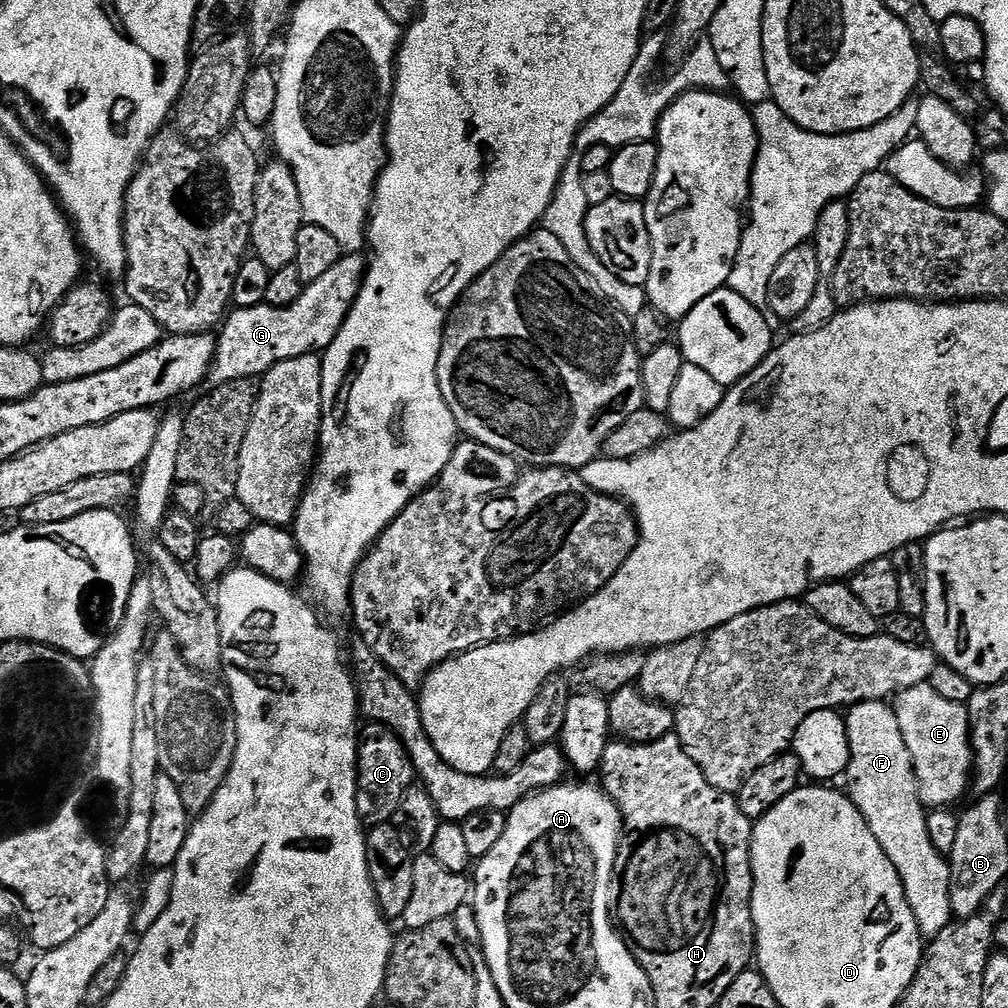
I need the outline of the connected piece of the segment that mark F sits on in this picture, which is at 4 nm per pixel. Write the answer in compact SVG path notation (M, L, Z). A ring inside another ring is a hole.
M864 700L847 709L846 723L850 742L847 795L858 806L862 818L866 818L870 834L878 838L878 846L886 850L886 858L894 862L921 936L934 937L954 920L950 906L950 860L934 850L934 842L930 842L926 830L928 812L920 800L916 765L906 746L906 738L902 738L896 709L882 700Z

